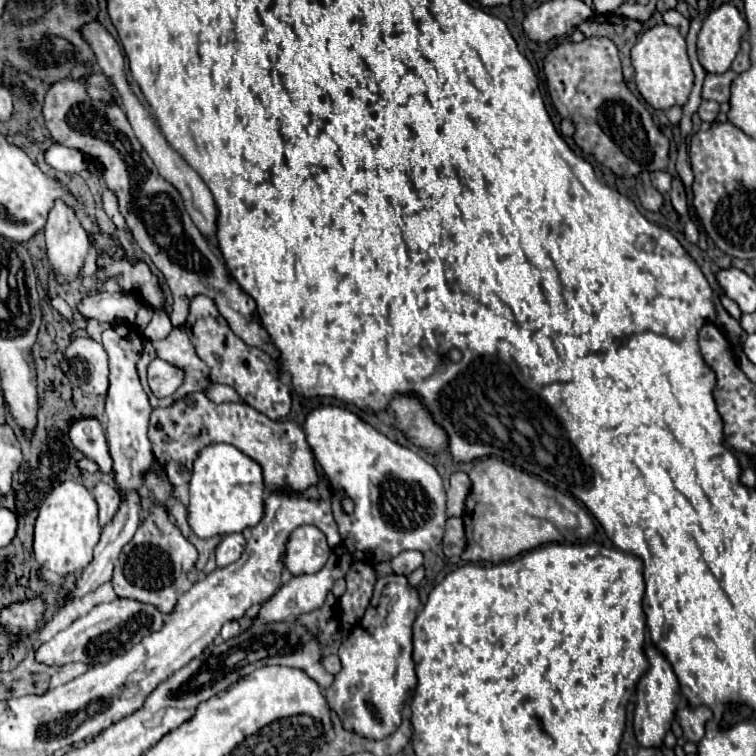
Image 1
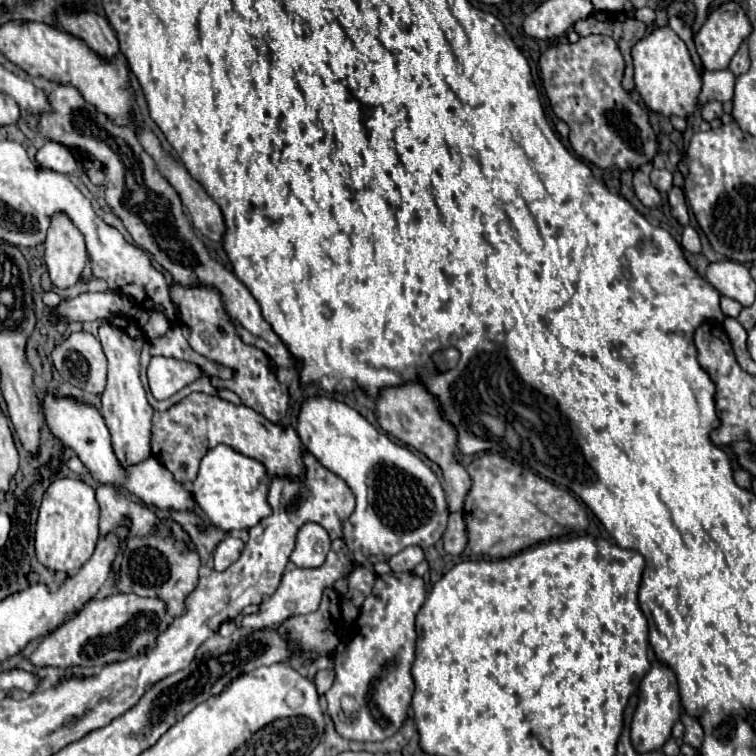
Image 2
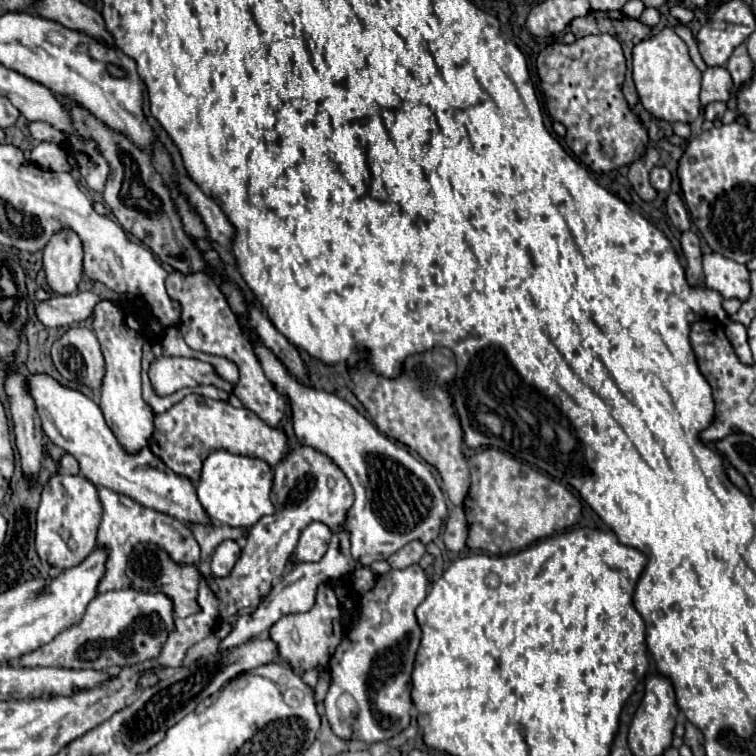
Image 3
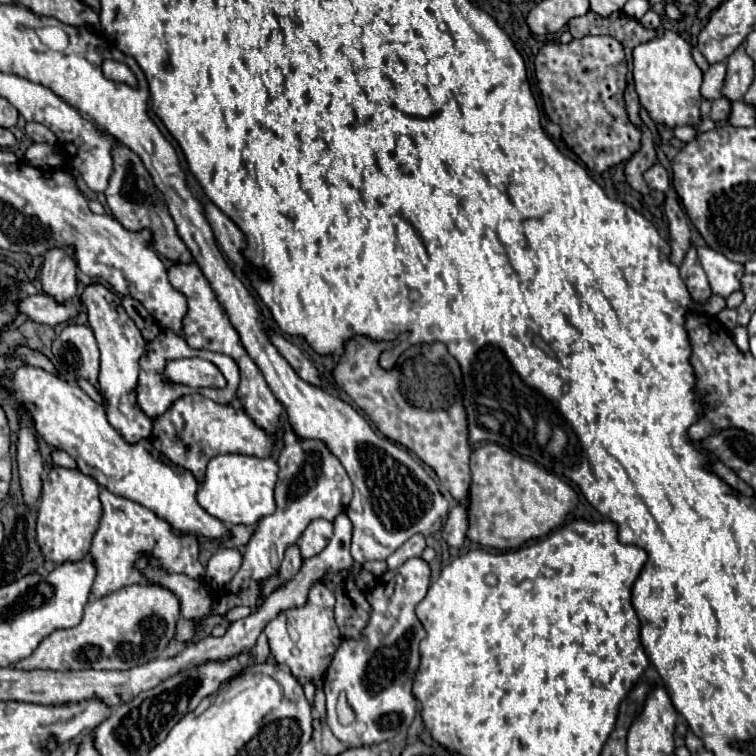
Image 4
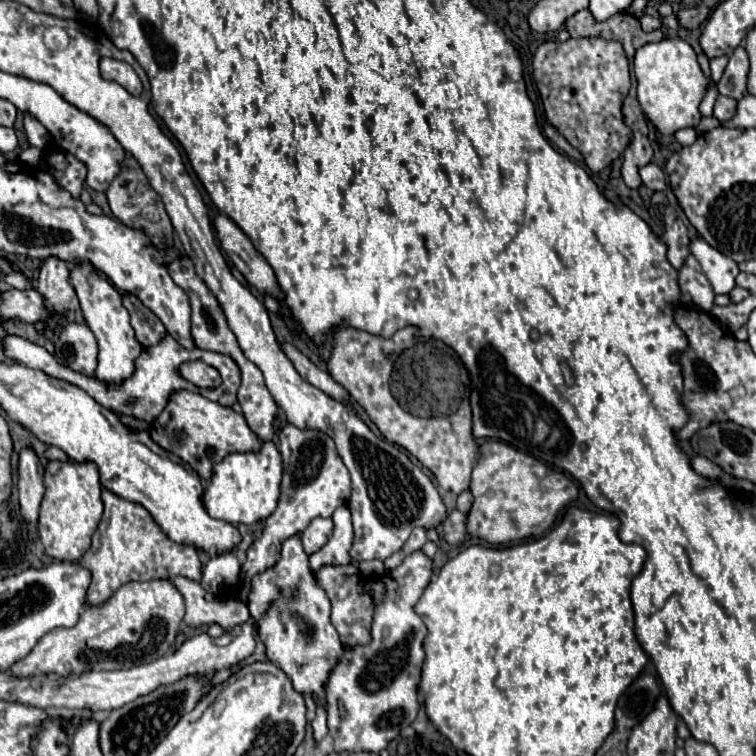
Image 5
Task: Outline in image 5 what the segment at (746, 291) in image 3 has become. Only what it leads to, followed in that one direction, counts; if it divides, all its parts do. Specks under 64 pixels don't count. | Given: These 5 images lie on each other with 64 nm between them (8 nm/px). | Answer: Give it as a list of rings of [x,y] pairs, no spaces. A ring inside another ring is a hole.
[[[696,238],[690,242],[690,252],[696,256],[700,262],[704,274],[708,276],[714,294],[728,294],[736,286],[736,276],[738,276],[738,264],[706,244],[702,238]]]

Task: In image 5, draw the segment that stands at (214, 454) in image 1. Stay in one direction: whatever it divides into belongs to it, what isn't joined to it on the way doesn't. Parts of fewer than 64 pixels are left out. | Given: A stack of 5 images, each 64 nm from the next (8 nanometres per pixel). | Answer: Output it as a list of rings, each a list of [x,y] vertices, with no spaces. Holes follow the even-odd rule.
[[[264,442],[260,452],[228,454],[222,462],[214,464],[212,478],[204,490],[204,506],[210,516],[226,520],[230,524],[254,524],[266,520],[278,504],[282,480],[280,452],[272,442]]]

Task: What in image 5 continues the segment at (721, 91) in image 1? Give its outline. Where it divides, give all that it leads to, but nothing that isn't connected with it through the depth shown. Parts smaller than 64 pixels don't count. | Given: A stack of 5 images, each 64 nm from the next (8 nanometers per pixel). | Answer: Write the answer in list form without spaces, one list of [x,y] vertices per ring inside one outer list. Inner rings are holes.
[[[720,56],[720,58],[716,58],[716,60],[710,60],[710,70],[712,70],[710,80],[712,80],[714,84],[718,84],[718,80],[722,78],[724,68],[726,68],[726,62],[728,62],[728,58],[726,58],[726,56]]]

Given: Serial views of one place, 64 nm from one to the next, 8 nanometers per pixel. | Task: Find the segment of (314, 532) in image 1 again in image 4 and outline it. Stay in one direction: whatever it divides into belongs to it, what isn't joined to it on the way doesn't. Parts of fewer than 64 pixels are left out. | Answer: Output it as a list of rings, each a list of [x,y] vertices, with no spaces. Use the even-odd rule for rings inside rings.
[[[328,520],[310,522],[308,528],[302,532],[302,536],[298,540],[300,556],[304,560],[318,556],[328,546],[330,538],[332,538],[332,522],[328,522]]]

